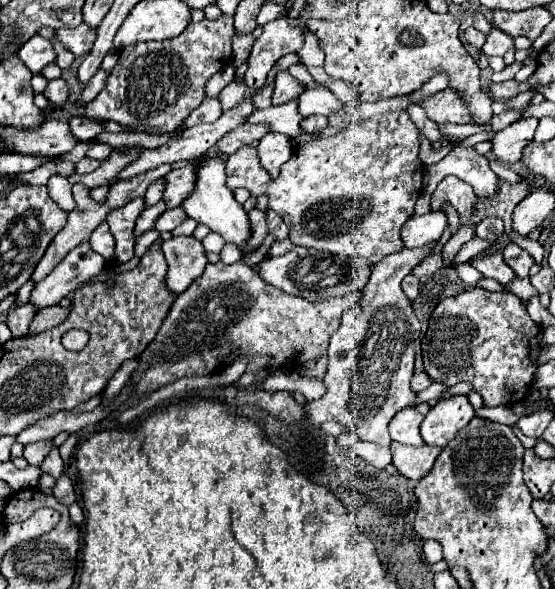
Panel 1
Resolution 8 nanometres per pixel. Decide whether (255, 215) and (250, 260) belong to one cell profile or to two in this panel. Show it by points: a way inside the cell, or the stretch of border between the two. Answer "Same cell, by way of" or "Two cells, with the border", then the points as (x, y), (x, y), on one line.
Two cells, with the border (254, 250), (262, 246), (264, 240), (268, 237), (269, 233)

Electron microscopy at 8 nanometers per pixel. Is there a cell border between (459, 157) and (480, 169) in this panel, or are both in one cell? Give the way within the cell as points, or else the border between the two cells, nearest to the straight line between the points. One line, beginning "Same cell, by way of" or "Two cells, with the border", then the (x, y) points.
Same cell, by way of (475, 158)

